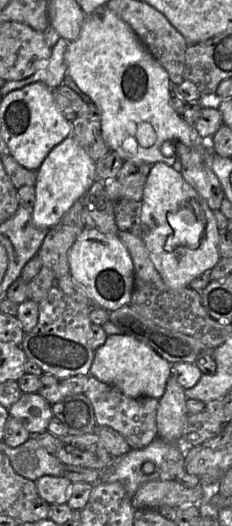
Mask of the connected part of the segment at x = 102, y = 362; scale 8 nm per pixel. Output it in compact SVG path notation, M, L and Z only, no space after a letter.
M108 335L103 345L95 349L90 375L101 382L118 388L131 398L160 399L171 376L171 364L145 343L128 335Z

